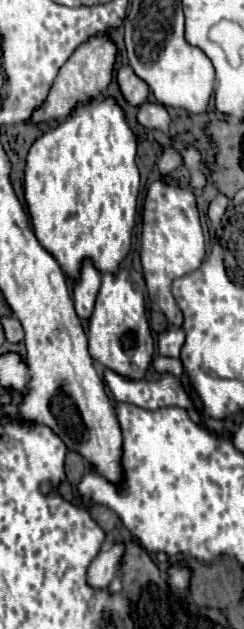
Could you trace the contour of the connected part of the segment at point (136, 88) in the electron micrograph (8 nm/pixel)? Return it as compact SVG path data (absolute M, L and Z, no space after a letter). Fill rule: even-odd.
M130 65L120 67L116 79L118 79L120 91L122 91L122 95L124 95L124 99L126 99L128 105L132 105L132 107L140 107L140 105L148 99L148 95L150 95L150 87L148 87L140 77L136 77L136 73L132 71Z

